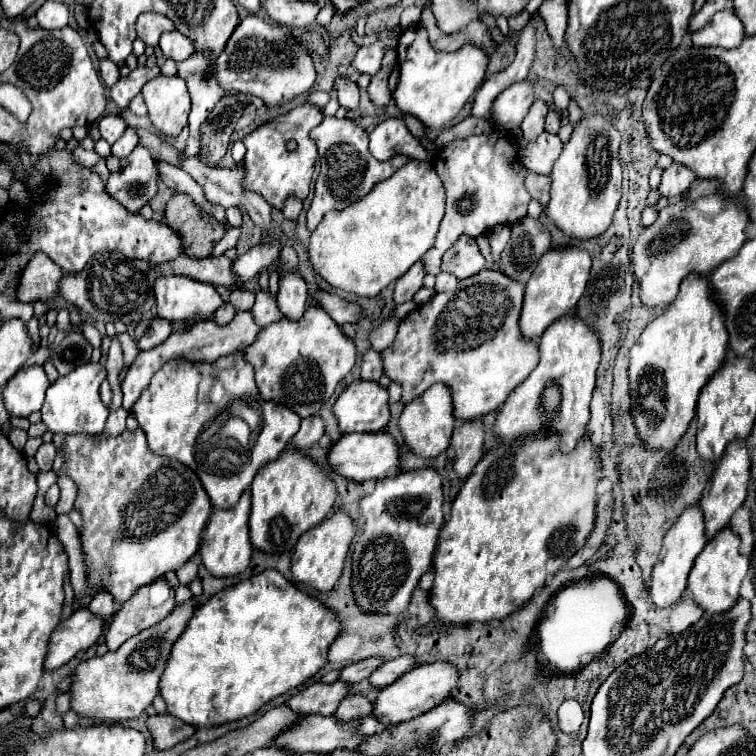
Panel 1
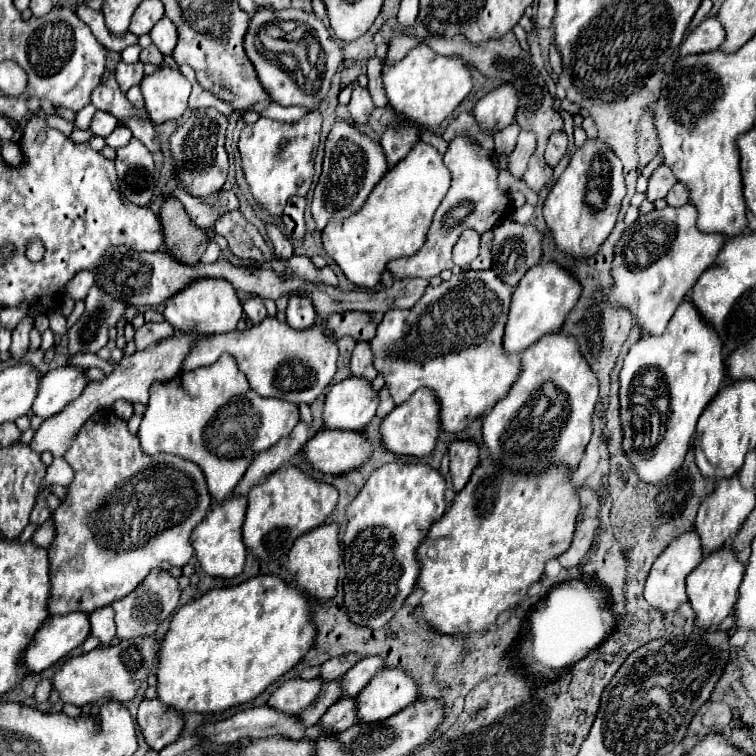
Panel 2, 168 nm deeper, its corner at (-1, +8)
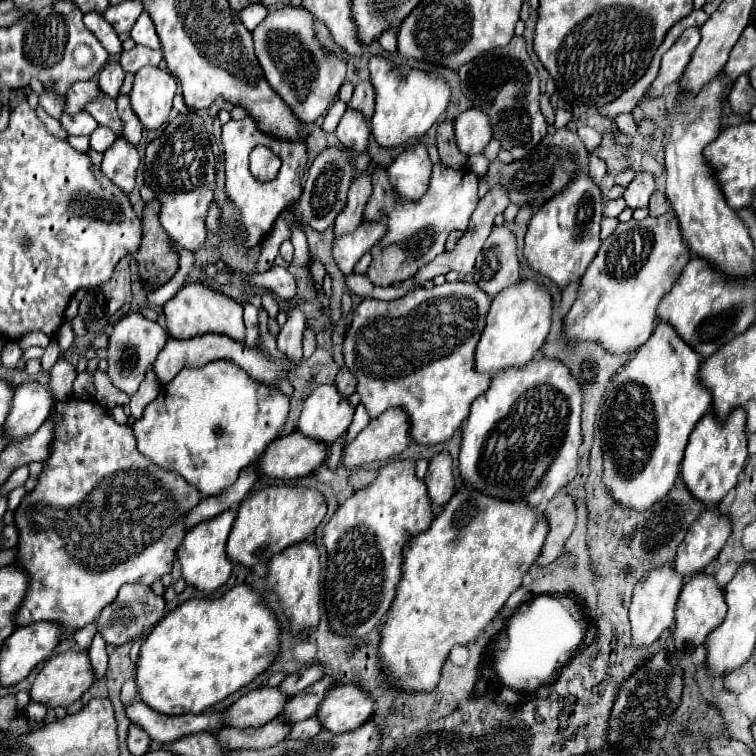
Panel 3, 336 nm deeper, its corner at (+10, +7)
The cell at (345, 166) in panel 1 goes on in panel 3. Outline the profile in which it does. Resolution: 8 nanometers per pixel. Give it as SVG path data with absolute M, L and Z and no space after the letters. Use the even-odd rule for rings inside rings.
M335 147L325 149L311 165L309 169L309 177L307 177L307 185L303 185L301 197L297 199L295 205L295 219L299 225L309 225L315 231L325 231L327 227L333 225L333 221L337 219L337 215L343 211L345 203L347 203L347 191L351 187L351 179L353 179L353 167L349 163L349 153L339 151Z

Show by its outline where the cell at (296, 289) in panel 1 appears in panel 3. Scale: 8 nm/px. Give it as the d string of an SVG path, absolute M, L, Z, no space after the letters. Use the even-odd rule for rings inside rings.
M299 307L289 309L289 319L287 323L281 327L279 335L277 335L277 349L293 363L299 365L303 359L303 351L301 351L301 339L303 339L303 331L305 331L305 315Z

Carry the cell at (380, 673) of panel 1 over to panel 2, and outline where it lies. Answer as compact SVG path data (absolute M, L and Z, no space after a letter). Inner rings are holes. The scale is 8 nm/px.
M370 656L360 660L350 672L344 674L342 696L360 694L366 688L366 684L378 674L378 670L384 670L384 660L380 660L380 656Z

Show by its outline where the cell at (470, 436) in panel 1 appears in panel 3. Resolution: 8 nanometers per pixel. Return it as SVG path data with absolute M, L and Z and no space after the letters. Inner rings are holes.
M439 453L429 461L429 469L425 475L425 485L429 487L431 503L445 505L455 489L453 481L453 459L447 453Z

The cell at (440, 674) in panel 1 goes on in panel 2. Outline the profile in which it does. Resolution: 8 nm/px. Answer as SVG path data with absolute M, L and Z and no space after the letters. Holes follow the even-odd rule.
M400 668L380 670L356 696L358 720L380 722L416 702L416 680Z

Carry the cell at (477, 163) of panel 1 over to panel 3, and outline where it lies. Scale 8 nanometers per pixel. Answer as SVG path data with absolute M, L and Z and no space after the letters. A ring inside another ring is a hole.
M443 163L433 165L429 189L419 201L409 201L409 199L397 195L397 191L389 183L385 165L379 165L379 169L373 167L371 183L373 183L373 191L371 191L371 197L365 205L363 221L381 221L381 223L385 223L387 231L381 237L381 241L371 249L373 261L367 269L367 277L371 279L373 285L381 285L381 287L387 287L389 283L393 285L397 281L399 283L405 281L407 277L415 275L423 265L427 265L437 255L441 255L445 251L447 235L453 229L459 229L459 231L467 229L469 217L471 217L471 213L473 213L473 209L477 207L477 201L479 201L479 195L477 195L479 177L471 171L467 171L467 169L455 171L455 169L451 169ZM387 245L399 245L405 253L405 261L391 275L381 269L383 247L387 247Z

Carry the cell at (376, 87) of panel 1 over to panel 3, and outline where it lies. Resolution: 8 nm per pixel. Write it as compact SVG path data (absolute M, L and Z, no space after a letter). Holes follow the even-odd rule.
M363 81L355 87L355 93L351 97L351 101L347 103L347 109L355 109L355 111L361 111L365 121L369 123L371 117L373 117L373 85L371 81Z

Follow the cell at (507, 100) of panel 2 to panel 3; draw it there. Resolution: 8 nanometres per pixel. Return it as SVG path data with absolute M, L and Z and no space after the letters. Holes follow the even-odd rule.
M469 109L455 119L455 143L461 153L477 155L491 141L489 117L481 109Z

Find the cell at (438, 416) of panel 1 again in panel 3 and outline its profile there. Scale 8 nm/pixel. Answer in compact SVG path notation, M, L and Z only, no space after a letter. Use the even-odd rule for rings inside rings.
M389 409L371 423L345 447L341 465L353 469L365 463L385 461L399 455L411 443L409 419L403 409Z

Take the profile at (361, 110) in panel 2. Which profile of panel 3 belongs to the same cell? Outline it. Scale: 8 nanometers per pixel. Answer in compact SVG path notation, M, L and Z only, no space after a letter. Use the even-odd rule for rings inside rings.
M347 109L339 127L337 127L337 131L335 131L335 135L345 149L351 149L351 151L361 155L361 153L367 151L371 129L365 123L365 119L361 117L361 113L357 113L353 109Z

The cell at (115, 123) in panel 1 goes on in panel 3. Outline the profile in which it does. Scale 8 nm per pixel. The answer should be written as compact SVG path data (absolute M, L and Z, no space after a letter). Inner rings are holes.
M63 113L61 115L61 127L67 131L67 135L91 135L97 127L97 121L89 113Z

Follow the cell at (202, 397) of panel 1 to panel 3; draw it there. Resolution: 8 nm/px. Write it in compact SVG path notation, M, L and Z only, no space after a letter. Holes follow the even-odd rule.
M219 359L199 369L183 369L179 375L159 393L159 397L145 409L145 415L135 421L137 449L143 457L153 461L161 469L169 469L185 477L201 497L211 497L233 485L237 473L259 459L265 447L279 437L279 431L287 419L289 399L277 389L265 387L251 379L233 361Z

